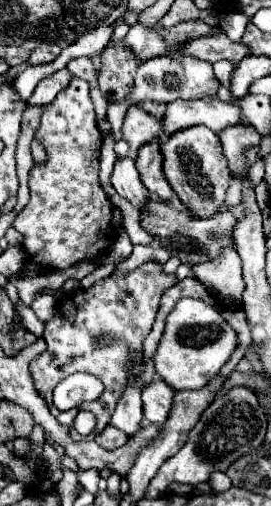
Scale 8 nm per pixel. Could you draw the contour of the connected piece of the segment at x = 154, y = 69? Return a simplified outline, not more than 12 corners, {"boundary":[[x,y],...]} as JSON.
{"boundary":[[190,55],[140,63],[106,117],[117,142],[130,105],[218,93],[212,65]]}

